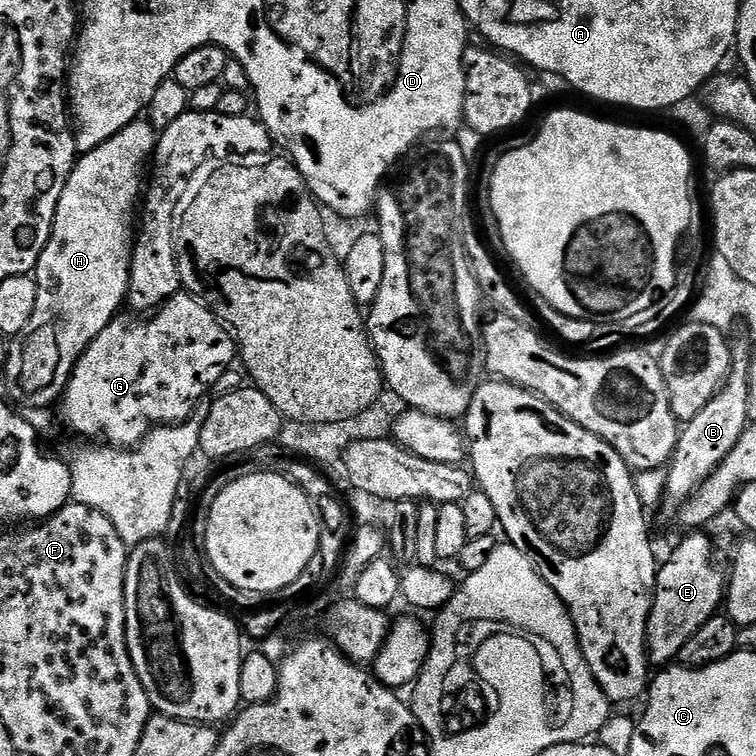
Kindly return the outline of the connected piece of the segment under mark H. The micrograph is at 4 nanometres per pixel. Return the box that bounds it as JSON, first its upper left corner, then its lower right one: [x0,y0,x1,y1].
[2,118,157,410]

